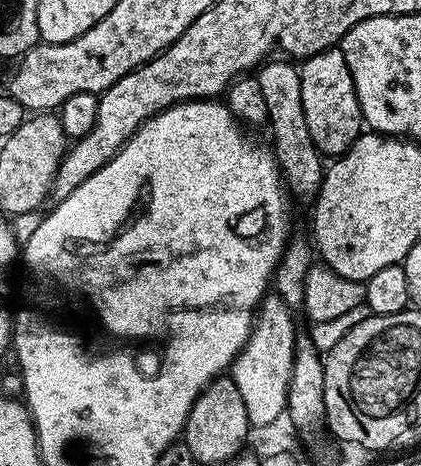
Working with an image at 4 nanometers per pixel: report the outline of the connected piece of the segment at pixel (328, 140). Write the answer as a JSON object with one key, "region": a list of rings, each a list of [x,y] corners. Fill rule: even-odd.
{"region":[[[334,47],[311,55],[302,62],[300,75],[302,104],[314,145],[324,156],[338,157],[351,147],[353,141],[358,139],[363,131],[356,87],[353,85],[352,74],[345,65],[343,51]]]}

